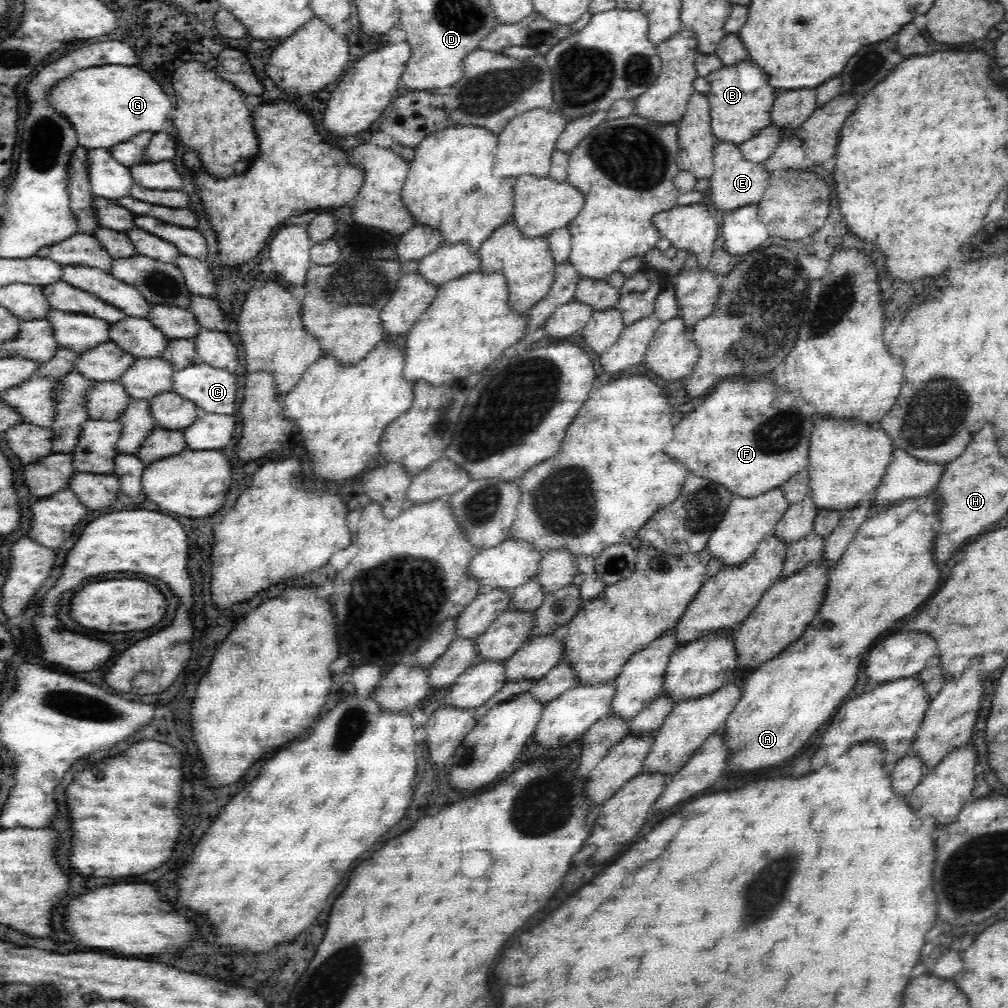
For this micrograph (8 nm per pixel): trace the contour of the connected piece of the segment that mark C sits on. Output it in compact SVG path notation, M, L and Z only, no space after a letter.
M202 362L178 368L174 373L174 392L191 400L203 413L237 416L238 381L226 369Z

